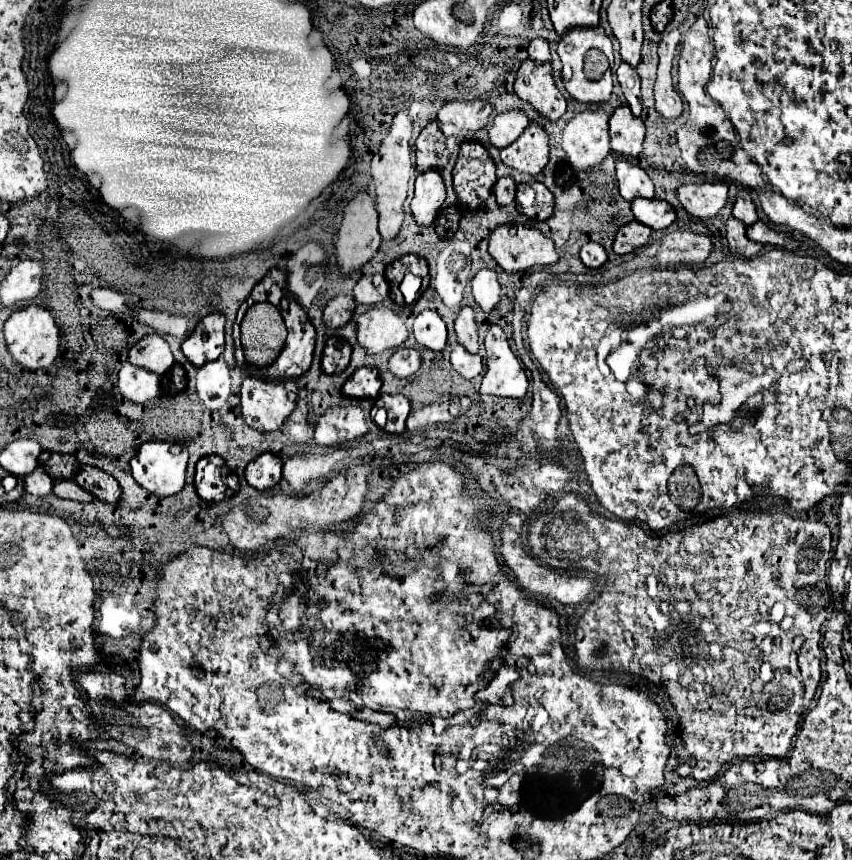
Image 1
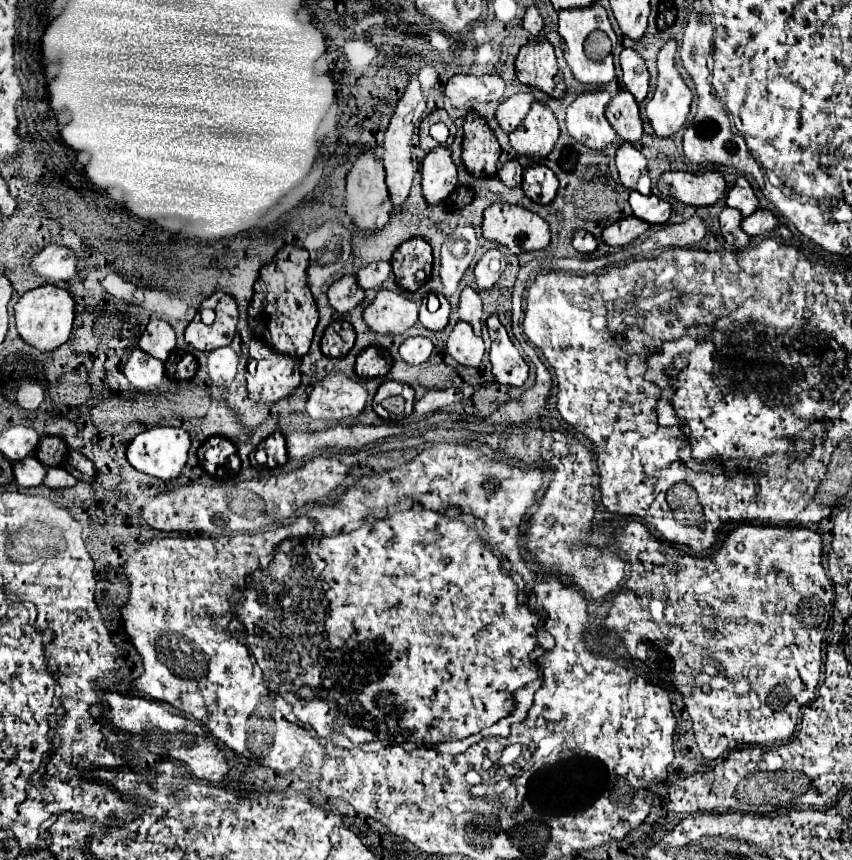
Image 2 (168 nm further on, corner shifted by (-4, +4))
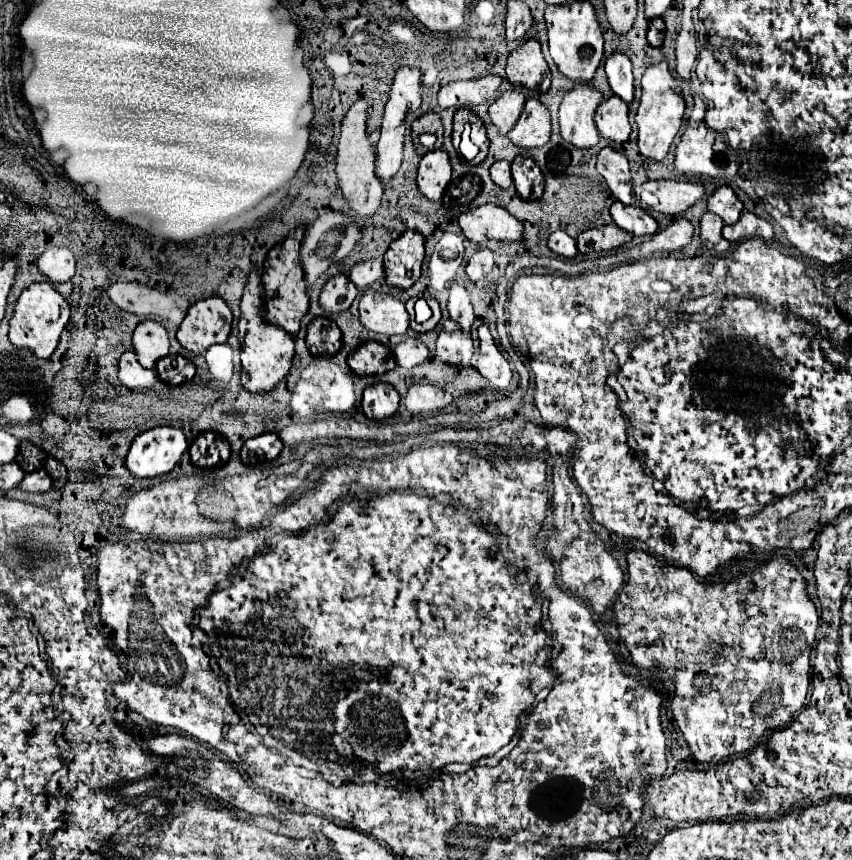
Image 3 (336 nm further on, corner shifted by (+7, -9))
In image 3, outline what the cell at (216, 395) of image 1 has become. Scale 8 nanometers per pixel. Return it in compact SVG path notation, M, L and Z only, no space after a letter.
M227 343L223 345L211 345L205 351L205 361L209 367L209 373L213 375L213 379L227 383L233 375L233 351Z

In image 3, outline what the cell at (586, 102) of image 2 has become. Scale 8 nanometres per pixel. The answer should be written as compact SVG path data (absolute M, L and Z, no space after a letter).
M577 85L565 93L559 107L561 137L579 149L595 147L601 137L597 133L593 113L601 105L603 95L591 85Z

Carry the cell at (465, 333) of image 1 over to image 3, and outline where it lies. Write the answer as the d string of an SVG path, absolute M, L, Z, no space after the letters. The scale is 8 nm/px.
M459 283L451 285L447 309L449 309L449 317L453 321L457 321L457 325L461 325L461 329L465 329L465 333L469 333L471 325L475 321L475 313L473 313L467 289L463 285L459 285Z

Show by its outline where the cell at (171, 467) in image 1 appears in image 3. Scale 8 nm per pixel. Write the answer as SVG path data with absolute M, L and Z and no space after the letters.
M155 427L133 439L125 465L135 477L167 475L185 449L187 439L181 429Z

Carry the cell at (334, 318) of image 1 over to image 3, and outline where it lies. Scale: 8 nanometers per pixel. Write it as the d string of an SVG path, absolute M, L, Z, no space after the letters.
M341 273L323 285L319 305L329 313L341 313L351 307L355 295L357 295L357 289L349 281L349 277Z

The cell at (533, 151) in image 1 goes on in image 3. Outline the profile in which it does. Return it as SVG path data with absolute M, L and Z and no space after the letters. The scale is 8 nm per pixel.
M527 99L517 125L509 131L507 137L523 149L533 149L543 147L549 141L549 135L551 123L547 107L537 99Z

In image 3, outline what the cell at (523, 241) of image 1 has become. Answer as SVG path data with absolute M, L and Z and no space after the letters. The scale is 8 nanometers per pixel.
M487 203L463 213L459 217L459 225L463 235L473 243L481 243L483 239L507 243L523 241L523 225L507 209L495 203Z

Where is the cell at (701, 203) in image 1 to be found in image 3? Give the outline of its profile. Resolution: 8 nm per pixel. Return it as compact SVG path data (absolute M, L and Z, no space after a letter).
M670 179L649 180L641 185L640 191L639 200L643 207L652 207L667 215L687 211L705 195L703 185Z

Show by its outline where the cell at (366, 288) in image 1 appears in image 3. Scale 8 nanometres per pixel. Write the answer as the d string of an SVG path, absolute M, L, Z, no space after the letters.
M371 259L371 261L363 261L351 267L349 271L349 279L357 285L357 289L367 289L371 287L377 279L381 279L383 273L383 263L379 259Z

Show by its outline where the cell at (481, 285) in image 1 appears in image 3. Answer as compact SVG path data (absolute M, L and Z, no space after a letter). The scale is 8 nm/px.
M479 249L471 255L467 263L467 277L477 283L481 277L489 275L493 269L493 251L491 249Z

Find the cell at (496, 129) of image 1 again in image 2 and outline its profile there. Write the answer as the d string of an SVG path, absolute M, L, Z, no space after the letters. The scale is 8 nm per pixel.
M514 94L514 96L506 98L504 102L500 102L500 106L496 110L496 120L498 120L500 128L506 134L510 134L512 130L516 130L518 124L528 114L532 102L534 102L532 94Z

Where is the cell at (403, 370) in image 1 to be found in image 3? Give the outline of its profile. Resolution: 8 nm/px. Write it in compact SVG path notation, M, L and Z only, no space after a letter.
M407 339L407 341L401 341L401 343L395 345L393 355L395 355L397 365L401 365L405 369L413 369L413 367L417 367L419 363L423 363L427 359L429 351L421 341Z

